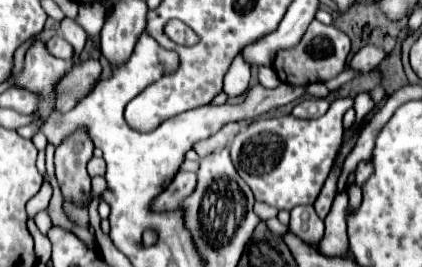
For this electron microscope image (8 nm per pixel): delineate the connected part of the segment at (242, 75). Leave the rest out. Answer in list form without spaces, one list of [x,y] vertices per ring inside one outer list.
[[[239,53],[239,55],[233,59],[231,67],[235,67],[235,71],[229,71],[229,73],[225,75],[223,91],[225,91],[227,95],[235,97],[235,95],[241,95],[241,93],[247,91],[249,79],[251,79],[251,69],[249,69],[249,63],[245,61],[243,53]]]

